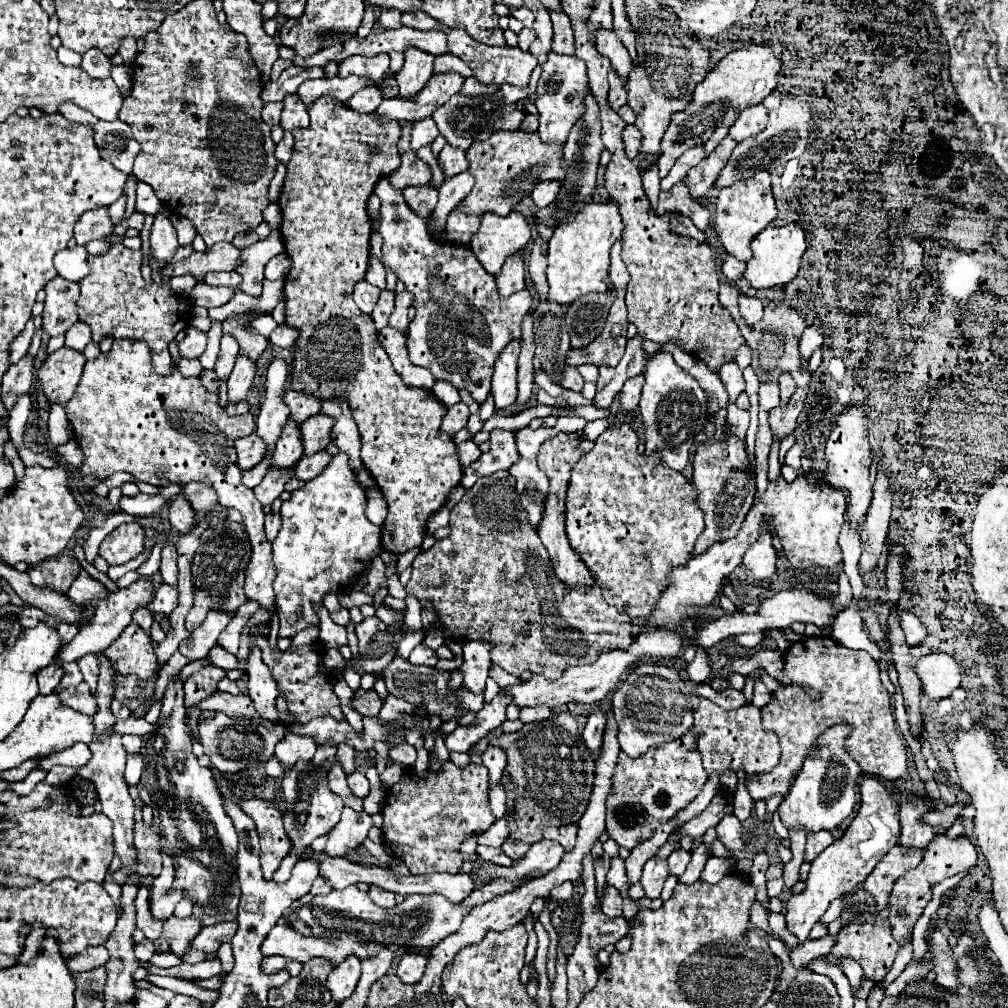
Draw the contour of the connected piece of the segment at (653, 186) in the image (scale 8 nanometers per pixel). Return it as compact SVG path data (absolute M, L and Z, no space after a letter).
M652 164L650 170L642 170L642 180L644 180L646 196L648 196L650 204L652 204L652 208L656 208L656 204L658 204L658 192L660 192L660 176L658 176L656 164Z

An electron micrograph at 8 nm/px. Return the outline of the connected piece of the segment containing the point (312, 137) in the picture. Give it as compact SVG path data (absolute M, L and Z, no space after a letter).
M320 96L318 100L314 100L314 104L308 106L308 114L310 114L310 126L302 128L302 130L294 130L294 150L292 150L292 158L288 162L288 174L280 192L280 200L278 206L282 210L282 238L284 238L284 246L286 246L286 256L292 260L292 268L288 272L288 276L284 278L284 296L286 296L286 324L294 326L300 330L300 336L296 340L296 354L294 354L294 364L292 364L292 380L290 380L290 388L296 392L304 392L310 396L316 396L320 400L330 400L330 398L346 398L350 402L354 420L358 424L360 430L360 440L362 440L362 462L366 466L366 470L372 474L372 478L376 480L376 486L380 488L380 492L384 494L386 502L388 502L388 516L382 524L382 548L390 554L402 554L408 552L412 548L418 548L424 540L426 534L426 520L446 504L446 498L450 494L452 488L456 488L460 484L462 478L462 466L458 460L458 448L454 444L454 438L446 432L442 432L440 422L446 416L446 406L442 402L436 400L436 396L430 390L424 388L412 388L406 386L402 382L402 378L396 374L396 370L390 364L388 354L384 352L384 348L378 344L376 340L376 328L374 322L370 320L368 314L364 314L352 300L352 290L354 284L358 280L364 280L366 270L368 270L368 258L370 258L370 234L372 234L372 224L366 212L366 202L370 198L370 194L374 192L374 184L382 178L382 176L390 176L398 166L400 166L400 156L396 150L396 142L400 138L400 124L398 122L380 122L374 120L374 116L370 114L358 114L354 110L348 108L348 104L334 100L332 96Z

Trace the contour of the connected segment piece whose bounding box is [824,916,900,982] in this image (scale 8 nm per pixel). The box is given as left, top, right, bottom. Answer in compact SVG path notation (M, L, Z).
M876 916L876 918L870 918L866 922L852 922L848 926L844 926L838 934L838 942L834 946L834 950L824 956L828 962L832 964L838 964L840 966L840 960L844 956L852 956L856 962L862 964L862 970L864 970L864 976L872 982L880 982L888 970L892 968L892 962L898 954L898 944L894 944L894 936L890 932L890 920L888 918L882 918L882 916Z

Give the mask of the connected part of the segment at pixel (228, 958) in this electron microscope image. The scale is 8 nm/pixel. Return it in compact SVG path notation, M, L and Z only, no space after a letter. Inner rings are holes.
M228 942L222 944L222 946L218 948L216 956L218 956L220 964L222 964L222 972L220 972L220 975L224 977L232 970L232 966L234 966L234 958L232 958L232 948L230 948L230 944L228 944Z

